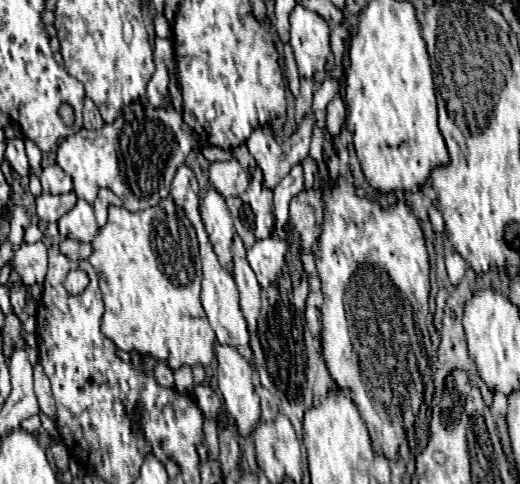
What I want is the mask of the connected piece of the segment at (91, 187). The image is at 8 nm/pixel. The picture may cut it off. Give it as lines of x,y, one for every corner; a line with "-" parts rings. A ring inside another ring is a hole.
154,110
144,114
122,114
110,126
100,130
82,128
74,136
58,144
56,162
70,174
74,192
92,204
100,188
110,188
124,204
126,210
138,212
156,206
170,196
170,182
176,168
192,150
192,136
184,130
180,112

